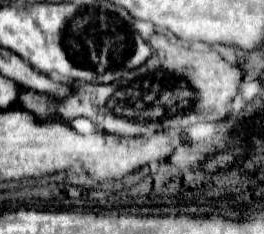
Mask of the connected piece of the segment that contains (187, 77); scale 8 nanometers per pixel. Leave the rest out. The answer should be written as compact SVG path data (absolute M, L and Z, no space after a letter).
M154 40L152 42L152 56L150 60L136 68L126 72L118 82L112 84L102 84L96 88L96 84L82 84L80 88L76 88L74 96L70 96L64 102L56 102L48 96L42 96L38 92L30 92L30 90L22 90L20 94L20 104L34 112L38 118L42 116L42 120L52 120L56 114L62 114L66 120L74 120L78 116L86 116L94 122L94 126L98 126L98 130L104 132L112 132L118 136L142 136L142 134L152 134L152 132L162 132L162 130L170 130L170 128L188 128L192 124L200 124L200 122L218 122L230 116L230 104L232 100L240 94L240 84L244 78L244 70L238 66L230 66L216 50L192 50L192 48L178 48L174 44L168 44L168 48L164 46L164 40Z

